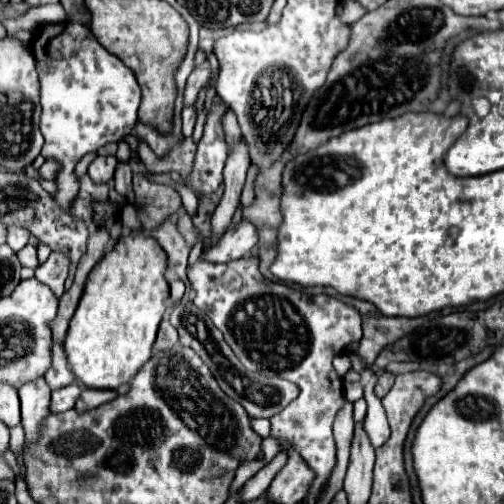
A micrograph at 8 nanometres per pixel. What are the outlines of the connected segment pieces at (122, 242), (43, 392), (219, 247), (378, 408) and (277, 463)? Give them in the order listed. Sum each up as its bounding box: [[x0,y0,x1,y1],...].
[[65,230,169,388],[19,378,51,442],[201,218,257,262],[365,374,391,448],[243,452,287,502]]

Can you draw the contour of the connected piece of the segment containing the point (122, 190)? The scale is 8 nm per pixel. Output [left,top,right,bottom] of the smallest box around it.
[115,160,133,196]

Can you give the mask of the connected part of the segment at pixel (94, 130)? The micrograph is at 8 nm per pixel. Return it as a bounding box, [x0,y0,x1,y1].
[33,22,141,210]

